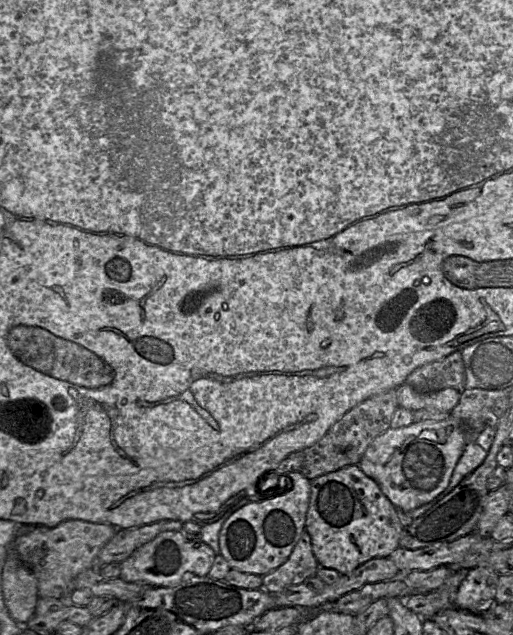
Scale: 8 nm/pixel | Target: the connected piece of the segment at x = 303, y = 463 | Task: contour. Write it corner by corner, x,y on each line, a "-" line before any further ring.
325,434
314,445
290,454
275,470
264,474
260,481
267,477
284,480
286,476
280,476
290,472
299,472
308,480
313,480
349,465
352,465
349,457

